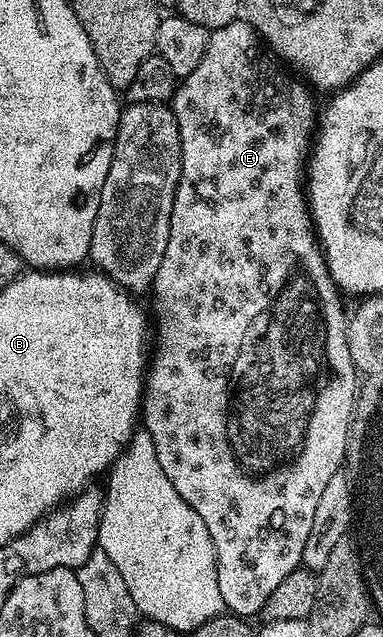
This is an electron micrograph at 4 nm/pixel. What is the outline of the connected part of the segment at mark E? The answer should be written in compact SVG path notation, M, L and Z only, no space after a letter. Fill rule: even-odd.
M238 20L229 24L223 24L223 28L212 31L207 40L207 52L203 52L203 60L199 60L199 68L195 68L195 72L191 72L187 77L180 79L179 85L173 91L171 99L171 109L175 120L179 124L179 140L181 141L181 175L179 176L179 184L175 192L175 204L173 205L173 215L171 216L171 224L169 225L169 235L167 236L167 252L163 252L163 260L159 264L159 272L155 272L155 280L151 287L151 295L153 294L153 310L157 313L157 322L155 318L155 338L157 334L157 351L152 351L151 357L147 362L145 371L145 388L141 399L140 417L143 419L143 428L151 436L151 440L155 440L155 456L159 456L159 464L163 467L163 472L167 472L167 480L171 480L171 484L175 488L175 492L179 492L179 496L183 496L183 500L187 500L187 504L199 516L199 520L203 520L203 524L207 524L207 532L209 533L209 543L213 545L213 557L217 559L217 575L219 576L219 596L223 596L223 604L225 610L230 614L236 614L237 617L246 620L252 619L254 616L260 615L263 604L267 604L267 596L271 596L271 592L275 592L275 587L279 585L286 576L291 576L293 570L301 566L301 557L303 556L303 544L307 544L307 536L311 533L311 523L315 517L315 507L319 504L319 499L322 495L321 489L327 486L331 480L331 476L335 476L337 470L340 469L344 460L345 449L347 448L347 440L349 439L349 431L345 427L346 418L353 410L354 404L357 403L357 373L353 367L351 360L351 348L349 347L349 332L347 329L347 310L341 307L342 295L339 293L333 277L329 275L329 266L325 263L325 252L321 248L321 243L318 242L316 233L313 229L313 219L309 213L307 205L307 190L303 185L303 179L307 174L307 155L311 150L311 139L315 134L315 127L319 122L319 106L313 103L314 91L310 89L304 81L296 82L292 78L292 73L284 74L280 70L282 67L267 53L266 47L263 45L263 39L254 26L248 20Z

